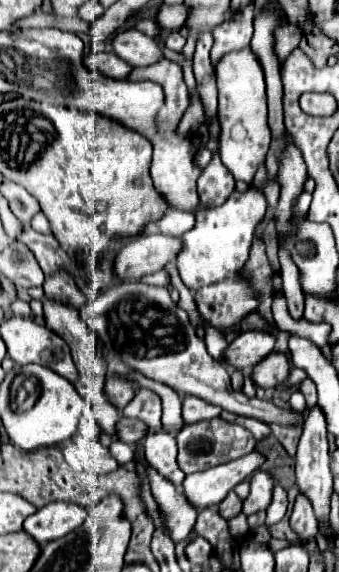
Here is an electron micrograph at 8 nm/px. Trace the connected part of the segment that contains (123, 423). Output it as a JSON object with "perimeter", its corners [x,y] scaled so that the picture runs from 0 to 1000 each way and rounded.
{"perimeter":[[[360,727],[348,734],[348,755],[336,759],[336,766],[348,766],[354,773],[372,773],[372,776],[389,776],[395,769],[413,769],[425,762],[425,755],[431,755],[431,745],[413,734]]]}

